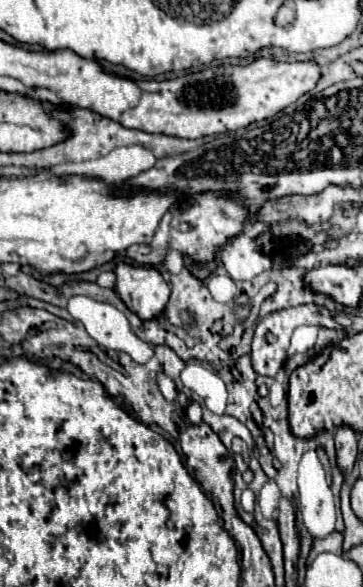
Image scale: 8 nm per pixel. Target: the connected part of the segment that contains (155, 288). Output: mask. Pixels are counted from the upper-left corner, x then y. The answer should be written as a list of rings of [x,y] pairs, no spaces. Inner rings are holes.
[[[119,263],[115,275],[117,295],[139,319],[151,321],[163,313],[169,301],[169,285],[157,269]]]

